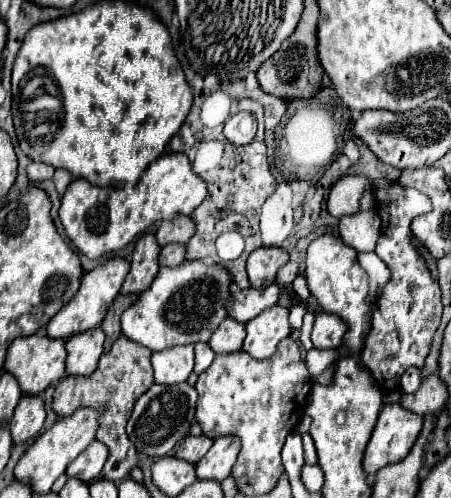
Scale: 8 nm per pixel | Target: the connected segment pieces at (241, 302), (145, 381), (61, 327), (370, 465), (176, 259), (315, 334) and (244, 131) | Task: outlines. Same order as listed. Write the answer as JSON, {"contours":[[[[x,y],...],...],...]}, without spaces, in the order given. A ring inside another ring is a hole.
{"contours":[[[[272,282],[270,286],[262,288],[248,288],[248,290],[236,290],[232,294],[232,300],[228,302],[228,316],[238,322],[248,322],[256,316],[260,316],[264,310],[278,304],[280,298],[280,286],[278,282]]],[[[120,336],[114,342],[112,350],[108,354],[102,354],[98,368],[90,376],[64,376],[54,390],[52,408],[60,418],[72,414],[80,406],[106,406],[102,434],[96,434],[96,440],[106,444],[110,450],[102,476],[112,482],[124,480],[130,474],[130,468],[138,464],[138,452],[126,434],[126,422],[132,414],[132,406],[138,400],[138,396],[142,396],[154,384],[150,356],[152,352],[148,348],[128,340],[126,336]]],[[[110,258],[106,264],[86,272],[82,276],[82,284],[80,284],[80,290],[76,292],[76,296],[48,322],[48,326],[46,326],[48,336],[66,340],[68,336],[74,336],[74,334],[80,334],[80,332],[84,332],[88,328],[100,326],[100,322],[106,316],[112,300],[120,294],[122,282],[124,282],[128,272],[130,272],[130,262],[124,260],[124,258]]],[[[384,404],[382,406],[378,422],[376,422],[376,428],[374,428],[372,438],[370,438],[370,442],[366,446],[366,452],[364,452],[364,462],[362,462],[370,482],[372,482],[372,478],[376,476],[376,472],[380,468],[384,468],[386,464],[402,460],[410,452],[414,440],[420,434],[420,428],[422,428],[422,416],[420,414],[410,412],[404,406],[400,406],[400,404]]],[[[168,244],[160,252],[160,264],[162,266],[178,266],[186,258],[186,246],[184,244]]],[[[318,314],[314,320],[312,330],[312,344],[314,348],[342,348],[340,340],[344,336],[344,324],[328,314]]],[[[252,112],[234,114],[226,126],[224,136],[230,144],[248,144],[256,134],[256,116]]]]}

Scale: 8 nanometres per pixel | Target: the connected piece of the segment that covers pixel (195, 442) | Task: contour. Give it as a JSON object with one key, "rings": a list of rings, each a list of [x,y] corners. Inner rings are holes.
{"rings":[[[186,436],[184,442],[180,444],[180,448],[176,450],[176,458],[182,458],[182,460],[196,464],[210,448],[212,448],[212,438],[208,438],[208,436]]]}

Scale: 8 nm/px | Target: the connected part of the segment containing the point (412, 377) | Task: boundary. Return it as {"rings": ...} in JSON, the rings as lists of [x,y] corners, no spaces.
{"rings":[[[408,368],[408,372],[404,372],[402,380],[400,380],[400,390],[404,394],[414,394],[422,384],[422,374],[418,368]]]}

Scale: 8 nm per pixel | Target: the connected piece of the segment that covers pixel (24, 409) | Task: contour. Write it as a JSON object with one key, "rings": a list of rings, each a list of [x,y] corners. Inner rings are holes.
{"rings":[[[24,394],[14,410],[14,418],[10,424],[14,442],[20,444],[30,438],[36,438],[44,426],[44,420],[46,420],[44,400],[40,396]]]}

